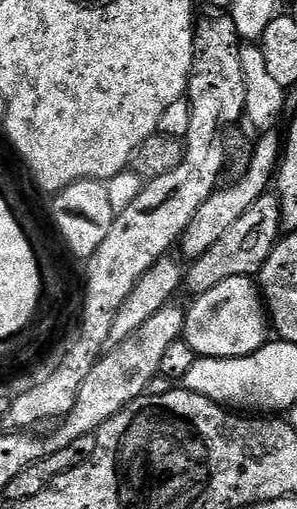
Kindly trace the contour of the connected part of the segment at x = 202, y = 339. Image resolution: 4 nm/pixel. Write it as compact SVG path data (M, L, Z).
M228 277L216 289L197 296L185 312L184 338L203 359L239 359L261 349L268 339L268 316L264 310L260 288L251 277Z

